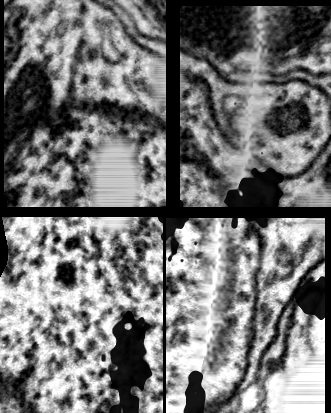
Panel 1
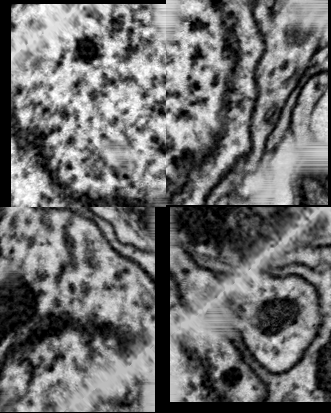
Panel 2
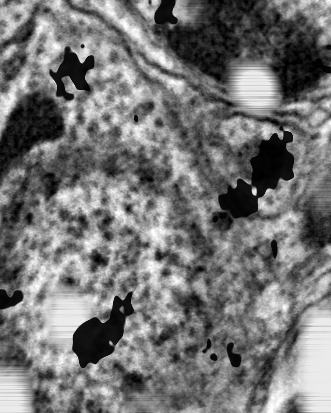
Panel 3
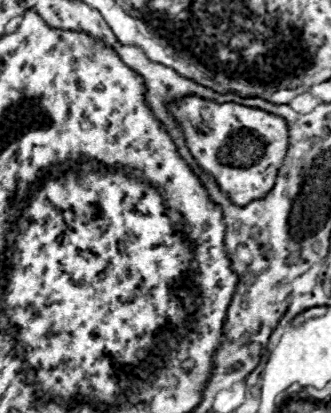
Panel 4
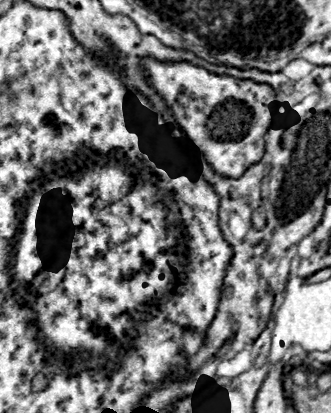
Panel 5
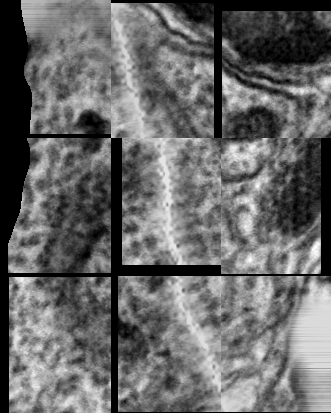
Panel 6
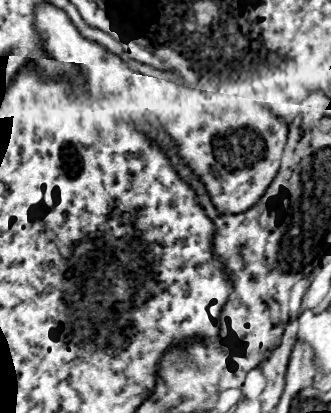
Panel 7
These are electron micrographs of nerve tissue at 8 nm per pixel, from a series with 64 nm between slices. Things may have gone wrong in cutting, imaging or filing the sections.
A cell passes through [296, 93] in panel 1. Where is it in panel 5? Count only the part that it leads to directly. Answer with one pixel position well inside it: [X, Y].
[228, 118]

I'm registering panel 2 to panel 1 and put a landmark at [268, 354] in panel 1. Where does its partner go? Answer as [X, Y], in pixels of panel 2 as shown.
[277, 139]

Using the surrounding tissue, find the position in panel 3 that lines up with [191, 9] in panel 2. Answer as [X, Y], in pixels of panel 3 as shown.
[188, 255]

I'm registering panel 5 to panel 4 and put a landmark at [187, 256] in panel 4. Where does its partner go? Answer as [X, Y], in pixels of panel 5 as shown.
[187, 229]

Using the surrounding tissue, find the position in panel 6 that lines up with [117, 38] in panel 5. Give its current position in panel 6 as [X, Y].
[143, 35]

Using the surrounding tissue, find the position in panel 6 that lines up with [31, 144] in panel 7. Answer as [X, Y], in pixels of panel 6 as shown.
[49, 119]

